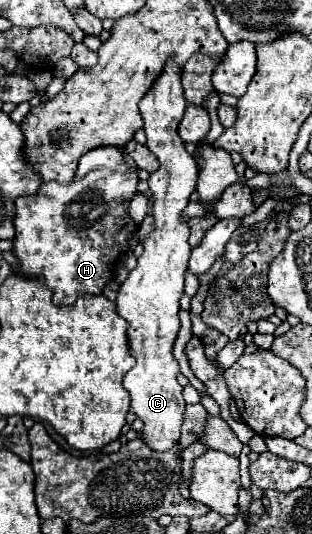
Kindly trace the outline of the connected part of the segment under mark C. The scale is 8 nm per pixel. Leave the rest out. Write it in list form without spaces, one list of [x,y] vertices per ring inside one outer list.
[[[168,63],[166,71],[156,79],[154,87],[140,103],[144,131],[148,137],[146,147],[160,161],[158,171],[154,171],[148,179],[152,191],[154,229],[142,239],[144,253],[138,257],[136,269],[130,271],[128,279],[120,285],[116,299],[118,315],[130,323],[128,341],[130,353],[136,359],[136,365],[124,375],[124,389],[130,393],[132,411],[144,421],[140,439],[154,451],[170,451],[178,443],[186,409],[182,387],[176,381],[180,367],[174,359],[174,341],[180,329],[178,301],[184,295],[184,273],[190,257],[190,225],[182,217],[182,211],[190,203],[190,195],[196,189],[198,165],[196,159],[184,149],[178,135],[178,123],[182,121],[186,109],[180,77],[182,73],[178,65]]]

